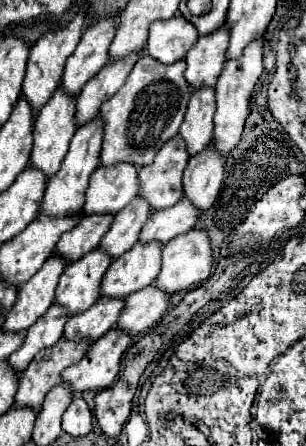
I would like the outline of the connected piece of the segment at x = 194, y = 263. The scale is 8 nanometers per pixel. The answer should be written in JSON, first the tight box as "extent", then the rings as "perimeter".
{"extent":[156,231,212,295],"perimeter":[[[188,231],[176,239],[172,239],[168,245],[162,249],[162,269],[160,275],[156,277],[156,287],[162,289],[168,295],[176,295],[186,289],[198,287],[204,279],[208,279],[212,273],[212,247],[206,231]]]}

